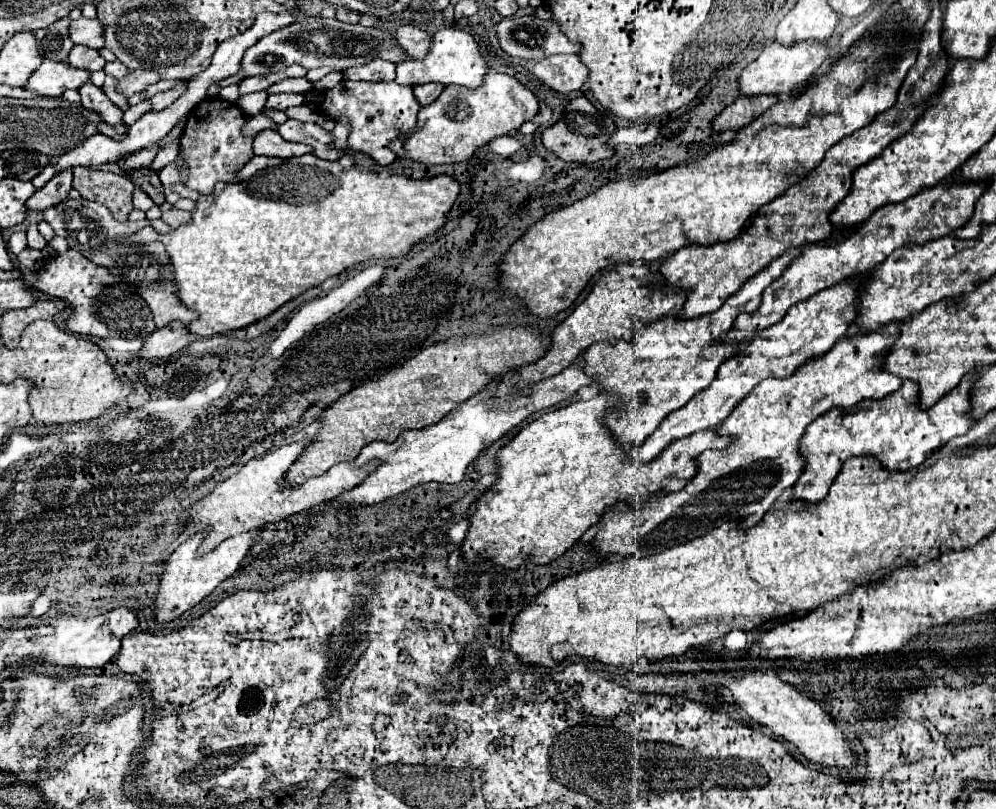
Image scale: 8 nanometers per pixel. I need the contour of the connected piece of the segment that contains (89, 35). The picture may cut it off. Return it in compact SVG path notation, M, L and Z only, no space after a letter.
M77 19L71 21L71 31L69 37L75 45L87 45L91 49L101 49L103 47L103 25L97 19Z

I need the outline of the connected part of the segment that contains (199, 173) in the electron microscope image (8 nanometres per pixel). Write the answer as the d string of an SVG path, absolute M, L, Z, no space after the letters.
M217 97L205 99L189 113L185 131L181 135L181 153L179 153L179 161L185 161L189 167L183 173L185 185L199 191L201 195L207 195L213 191L215 183L233 181L235 171L241 169L241 165L245 165L253 157L251 149L253 139L241 135L243 121L245 113L237 105L231 105Z

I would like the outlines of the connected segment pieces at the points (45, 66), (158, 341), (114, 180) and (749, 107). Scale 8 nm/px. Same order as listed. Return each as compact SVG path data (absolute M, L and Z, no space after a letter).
M45 59L39 69L27 79L25 91L33 91L41 97L61 97L65 89L77 89L89 79L89 71L75 69L65 63L53 63Z
M173 321L167 327L155 329L151 335L147 335L137 357L139 359L165 359L181 351L185 345L189 345L195 339L199 337L191 335L183 323Z
M73 167L73 187L81 197L107 205L117 221L125 221L133 209L131 193L135 185L127 175L115 175L91 167Z
M739 97L733 105L723 109L713 119L713 129L723 131L739 131L741 127L747 127L757 117L761 117L771 105L775 105L777 97Z

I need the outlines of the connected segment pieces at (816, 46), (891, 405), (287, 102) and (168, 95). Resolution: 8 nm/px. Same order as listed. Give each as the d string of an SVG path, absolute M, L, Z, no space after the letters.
M799 41L795 45L781 45L781 43L771 43L769 47L763 49L763 53L743 69L741 73L741 93L743 95L785 95L791 93L797 85L803 85L813 71L827 61L829 57L829 45L819 43L819 41Z
M977 373L965 375L949 395L941 397L929 409L923 409L917 403L919 385L913 381L905 381L899 391L891 393L885 399L863 399L853 407L853 411L829 409L829 413L823 413L817 421L813 421L813 425L809 425L805 437L801 439L801 453L809 457L809 465L805 465L805 473L801 473L801 477L797 479L793 497L821 501L827 495L833 479L841 471L841 465L849 457L873 455L889 471L907 471L919 467L941 445L957 435L965 435L977 423L977 419L969 411L969 395L973 391L975 379Z
M281 93L281 95L269 95L267 99L267 107L271 109L287 109L287 107L293 107L293 105L301 105L303 103L303 95L297 95L297 93Z
M187 83L175 87L175 89L171 89L171 91L165 91L165 93L157 93L157 95L153 95L153 97L149 99L153 111L161 111L161 109L169 107L169 105L171 105L171 103L173 103L173 101L185 91L185 85L187 85Z

